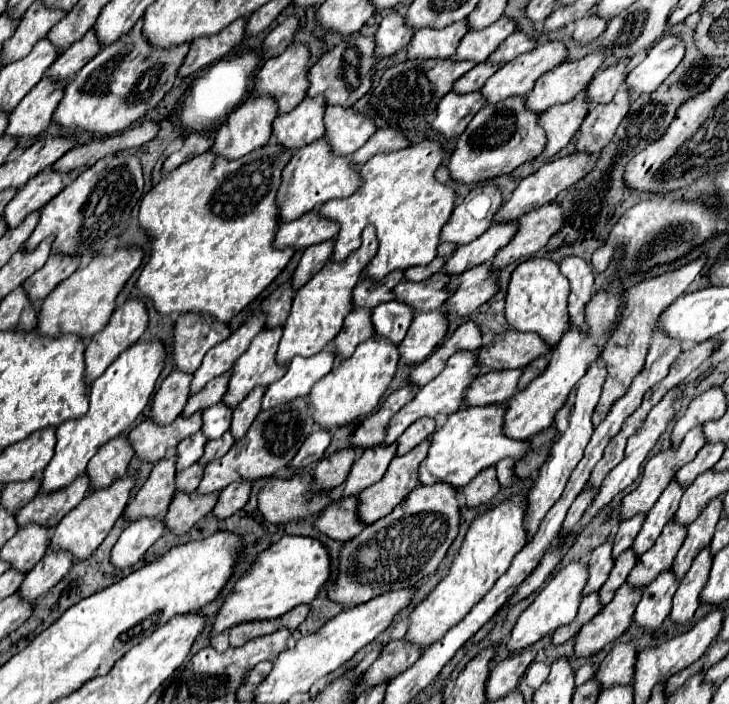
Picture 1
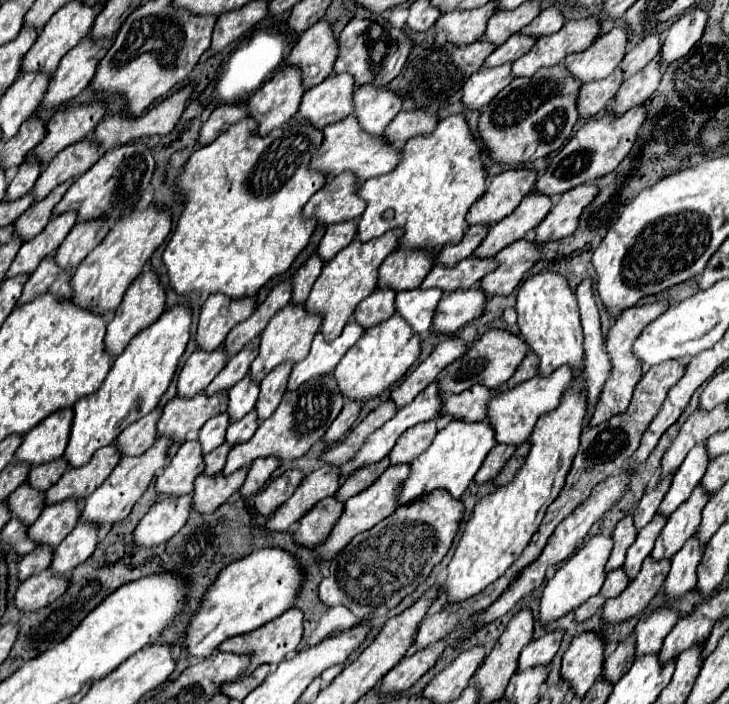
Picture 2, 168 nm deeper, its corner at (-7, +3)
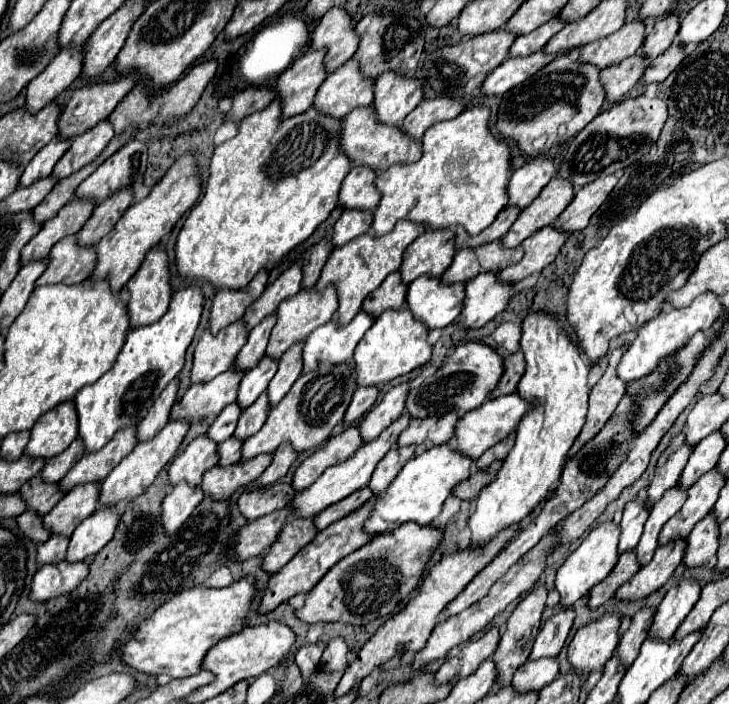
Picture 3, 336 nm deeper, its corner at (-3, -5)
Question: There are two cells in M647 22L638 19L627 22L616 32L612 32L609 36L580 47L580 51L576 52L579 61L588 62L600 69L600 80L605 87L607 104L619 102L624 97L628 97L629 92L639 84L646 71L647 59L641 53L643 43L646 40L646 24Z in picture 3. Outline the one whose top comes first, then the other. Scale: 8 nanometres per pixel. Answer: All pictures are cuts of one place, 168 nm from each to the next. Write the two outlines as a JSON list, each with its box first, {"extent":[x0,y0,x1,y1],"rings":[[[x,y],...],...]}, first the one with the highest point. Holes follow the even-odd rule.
[{"extent":[576,18,648,69],"rings":[[[640,18],[627,22],[609,36],[580,47],[580,51],[576,52],[577,59],[593,64],[599,69],[605,69],[608,65],[640,53],[648,33],[646,23]]]},{"extent":[600,52,646,104],"rings":[[[640,52],[600,69],[600,80],[605,87],[607,104],[628,97],[629,92],[642,80],[646,65],[646,56]]]}]

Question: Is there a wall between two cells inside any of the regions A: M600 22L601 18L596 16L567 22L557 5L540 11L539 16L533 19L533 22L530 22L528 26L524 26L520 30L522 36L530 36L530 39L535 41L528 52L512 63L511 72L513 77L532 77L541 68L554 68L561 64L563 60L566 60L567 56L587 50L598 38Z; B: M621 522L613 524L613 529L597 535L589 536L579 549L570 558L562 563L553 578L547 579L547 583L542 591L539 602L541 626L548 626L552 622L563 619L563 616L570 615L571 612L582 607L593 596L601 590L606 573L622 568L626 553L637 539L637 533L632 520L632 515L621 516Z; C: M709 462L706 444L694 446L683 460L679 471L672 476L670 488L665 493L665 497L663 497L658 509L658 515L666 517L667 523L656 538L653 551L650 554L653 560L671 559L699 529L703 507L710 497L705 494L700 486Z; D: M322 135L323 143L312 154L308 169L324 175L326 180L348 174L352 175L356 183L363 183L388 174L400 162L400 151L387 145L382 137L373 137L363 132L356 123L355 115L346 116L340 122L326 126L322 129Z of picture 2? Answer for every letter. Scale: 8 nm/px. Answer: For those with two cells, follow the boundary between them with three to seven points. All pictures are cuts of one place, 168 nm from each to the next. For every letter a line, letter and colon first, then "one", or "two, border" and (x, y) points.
A: two, border (565, 21), (558, 30), (548, 35), (542, 35), (535, 40)
B: two, border (610, 531), (612, 547), (604, 563), (604, 570), (606, 572)
C: two, border (699, 485), (692, 490), (687, 499), (667, 519)
D: one

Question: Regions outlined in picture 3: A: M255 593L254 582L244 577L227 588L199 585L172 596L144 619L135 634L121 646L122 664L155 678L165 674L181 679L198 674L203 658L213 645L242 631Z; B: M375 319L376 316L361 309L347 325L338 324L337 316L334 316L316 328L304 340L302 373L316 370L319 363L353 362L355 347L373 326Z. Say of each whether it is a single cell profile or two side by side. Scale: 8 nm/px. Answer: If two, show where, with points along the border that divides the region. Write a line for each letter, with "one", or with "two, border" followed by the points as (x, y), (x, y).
A: one
B: one

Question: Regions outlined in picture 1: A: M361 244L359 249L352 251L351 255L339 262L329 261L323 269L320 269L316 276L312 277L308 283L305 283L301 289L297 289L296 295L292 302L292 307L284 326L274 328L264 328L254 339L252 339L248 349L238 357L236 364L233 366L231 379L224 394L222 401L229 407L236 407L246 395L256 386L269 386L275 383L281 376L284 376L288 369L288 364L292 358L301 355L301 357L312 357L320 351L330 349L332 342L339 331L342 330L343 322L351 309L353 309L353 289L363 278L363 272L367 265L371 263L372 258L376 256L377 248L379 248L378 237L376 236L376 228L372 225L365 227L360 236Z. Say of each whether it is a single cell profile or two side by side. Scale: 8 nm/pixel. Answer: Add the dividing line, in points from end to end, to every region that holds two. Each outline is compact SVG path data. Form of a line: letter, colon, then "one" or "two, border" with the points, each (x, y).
A: two, border (283, 326), (275, 359), (280, 363), (287, 364)

